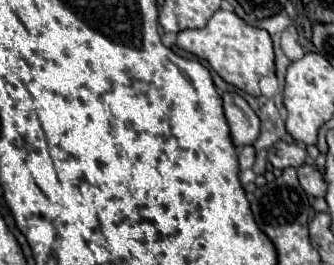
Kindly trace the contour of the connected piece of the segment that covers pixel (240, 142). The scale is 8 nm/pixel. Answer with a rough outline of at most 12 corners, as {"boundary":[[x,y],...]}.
{"boundary":[[235,92],[221,94],[233,146],[259,138],[259,118]]}

